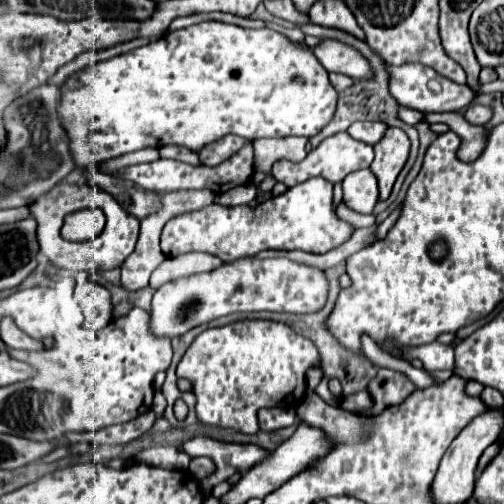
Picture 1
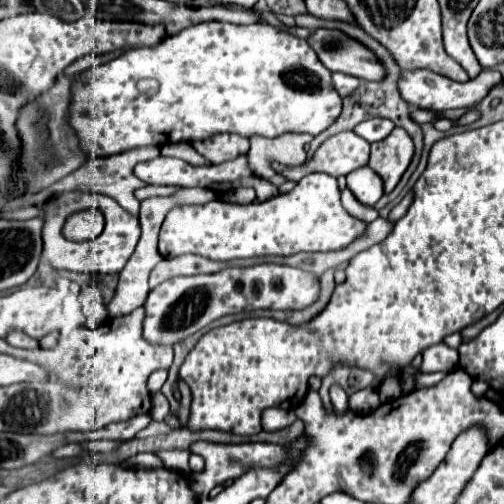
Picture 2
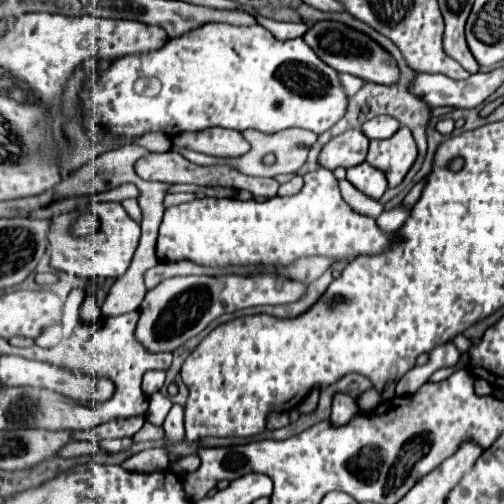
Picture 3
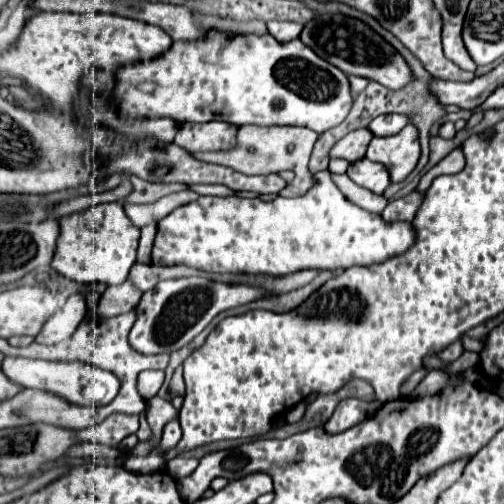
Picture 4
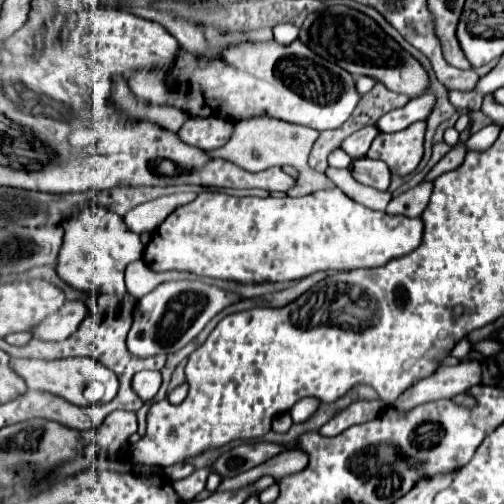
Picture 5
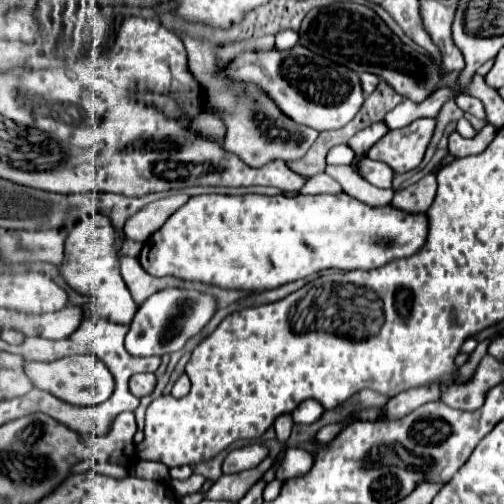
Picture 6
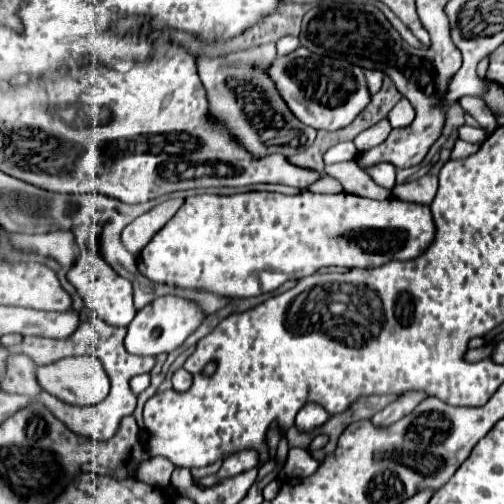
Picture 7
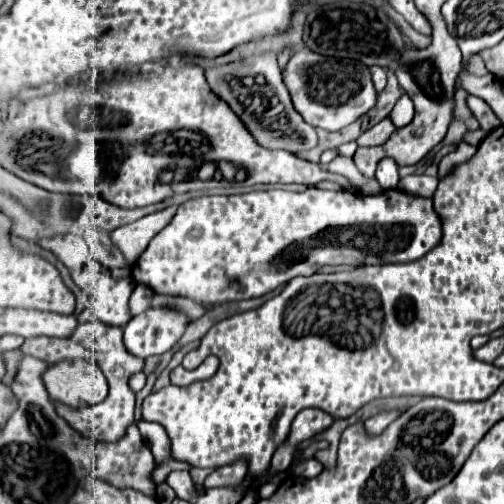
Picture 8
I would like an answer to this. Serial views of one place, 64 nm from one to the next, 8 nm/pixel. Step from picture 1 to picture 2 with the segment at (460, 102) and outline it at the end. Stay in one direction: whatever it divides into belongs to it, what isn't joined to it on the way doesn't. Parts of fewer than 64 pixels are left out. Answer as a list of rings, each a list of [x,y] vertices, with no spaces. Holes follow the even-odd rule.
[[[404,70],[402,78],[400,78],[400,94],[412,106],[442,112],[448,108],[474,108],[500,82],[502,82],[502,74],[498,70],[482,70],[476,78],[472,78],[468,82],[456,82],[442,74],[436,74],[432,70],[416,70],[416,72]]]

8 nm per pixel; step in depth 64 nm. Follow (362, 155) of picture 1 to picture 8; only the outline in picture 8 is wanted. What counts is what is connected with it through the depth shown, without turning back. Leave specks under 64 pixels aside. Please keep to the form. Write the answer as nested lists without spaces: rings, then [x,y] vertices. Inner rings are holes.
[[[384,118],[374,128],[366,130],[356,142],[358,142],[358,146],[378,146],[378,144],[384,144],[390,138],[392,132],[394,132],[392,120],[390,118]]]

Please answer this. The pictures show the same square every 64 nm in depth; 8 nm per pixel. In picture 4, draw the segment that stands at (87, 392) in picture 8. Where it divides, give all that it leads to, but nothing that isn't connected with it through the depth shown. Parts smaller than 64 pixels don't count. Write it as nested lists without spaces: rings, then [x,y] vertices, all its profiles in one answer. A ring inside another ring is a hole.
[[[6,358],[4,374],[8,374],[10,380],[22,384],[24,388],[46,390],[80,406],[110,404],[120,388],[120,382],[116,376],[112,376],[112,372],[94,368],[88,362],[48,362],[48,360],[32,360],[32,358]]]

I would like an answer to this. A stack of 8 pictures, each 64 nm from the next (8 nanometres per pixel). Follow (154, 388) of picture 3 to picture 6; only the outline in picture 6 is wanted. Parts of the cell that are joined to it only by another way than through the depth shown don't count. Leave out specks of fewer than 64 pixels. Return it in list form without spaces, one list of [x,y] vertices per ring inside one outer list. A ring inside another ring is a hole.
[[[136,374],[130,378],[130,390],[142,398],[146,394],[150,394],[156,386],[156,376],[154,374]]]

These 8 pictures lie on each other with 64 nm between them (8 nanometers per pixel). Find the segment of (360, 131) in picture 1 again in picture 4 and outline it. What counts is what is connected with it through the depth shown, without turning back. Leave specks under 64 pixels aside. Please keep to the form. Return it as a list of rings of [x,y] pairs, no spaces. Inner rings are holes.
[[[384,114],[384,116],[378,116],[368,128],[376,136],[390,136],[390,134],[398,134],[408,124],[408,120],[410,118],[406,114]]]

